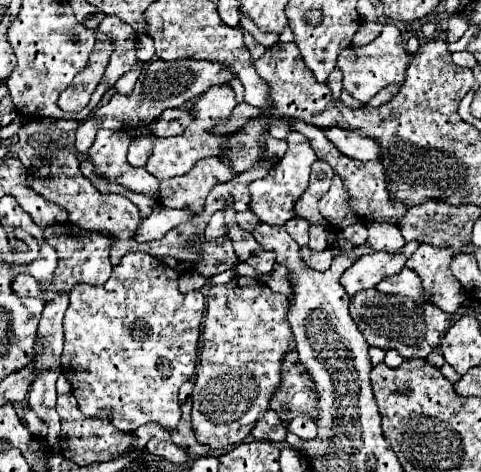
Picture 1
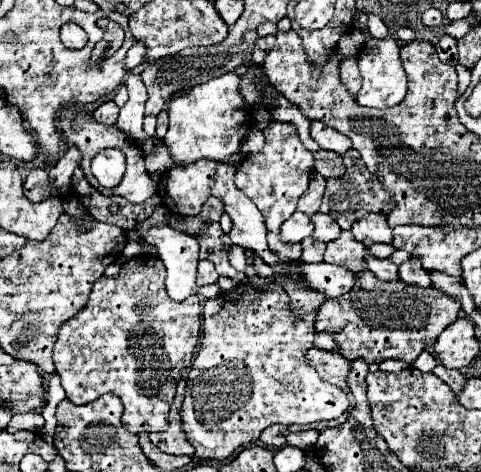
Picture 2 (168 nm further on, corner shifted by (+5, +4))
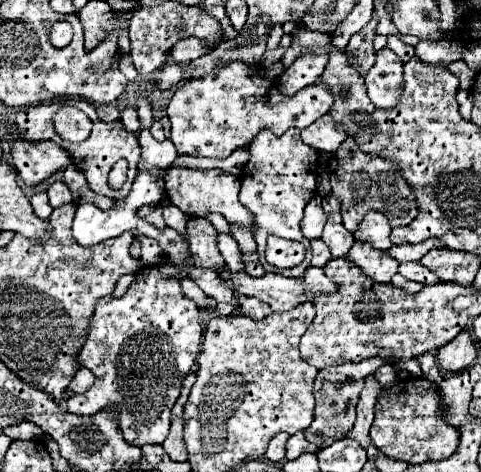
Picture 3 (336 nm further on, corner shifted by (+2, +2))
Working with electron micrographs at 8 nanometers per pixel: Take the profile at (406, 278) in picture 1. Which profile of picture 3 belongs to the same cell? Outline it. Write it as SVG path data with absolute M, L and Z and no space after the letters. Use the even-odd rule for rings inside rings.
M359 240L349 250L347 258L353 264L357 264L365 276L369 276L379 284L389 284L391 276L397 274L399 268L399 262L393 260L387 252L381 252L373 248L369 242L359 242Z

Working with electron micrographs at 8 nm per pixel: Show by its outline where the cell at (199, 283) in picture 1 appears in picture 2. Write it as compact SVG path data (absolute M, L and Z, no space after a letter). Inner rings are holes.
M200 260L196 284L198 284L198 286L204 286L204 284L214 284L216 280L218 280L218 272L216 272L214 264L208 262L208 260Z

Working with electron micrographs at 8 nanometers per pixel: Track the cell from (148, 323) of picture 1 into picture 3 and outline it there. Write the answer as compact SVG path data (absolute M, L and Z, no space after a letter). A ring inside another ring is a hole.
M143 268L123 298L97 302L89 338L79 354L79 364L93 372L95 382L85 394L67 398L67 410L93 416L115 406L127 444L163 444L181 382L201 352L201 332L199 308L181 292L181 284L173 278L165 280L157 268Z

